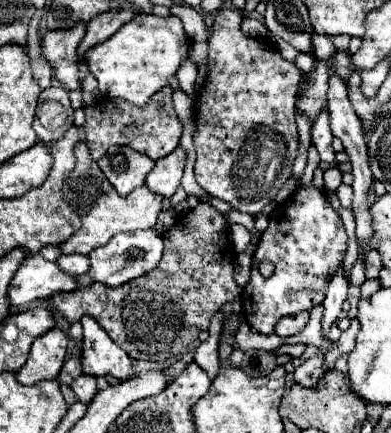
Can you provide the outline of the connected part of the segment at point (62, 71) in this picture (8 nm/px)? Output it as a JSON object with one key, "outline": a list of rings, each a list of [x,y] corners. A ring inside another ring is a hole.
{"outline":[[[77,24],[67,30],[53,30],[43,36],[43,56],[51,64],[51,68],[57,72],[57,80],[67,90],[79,90],[81,80],[77,76],[77,46],[85,36],[87,26]]]}

